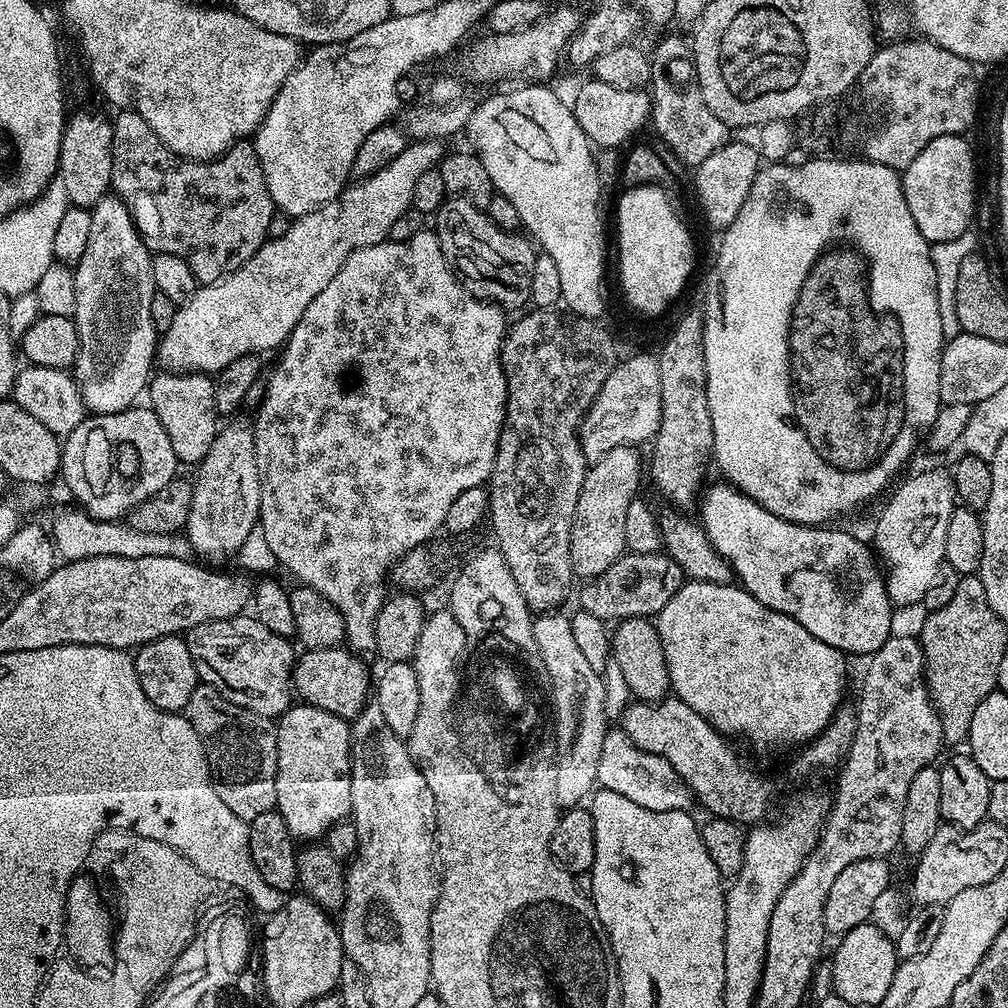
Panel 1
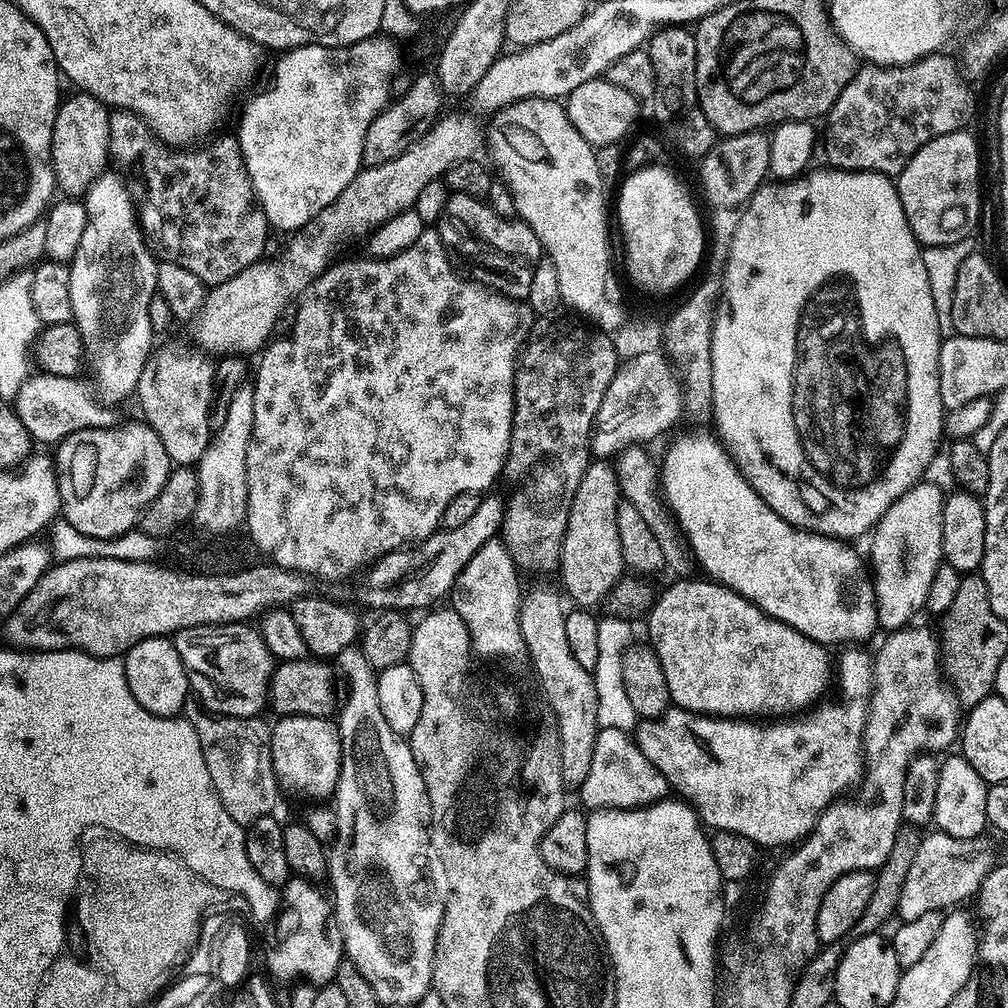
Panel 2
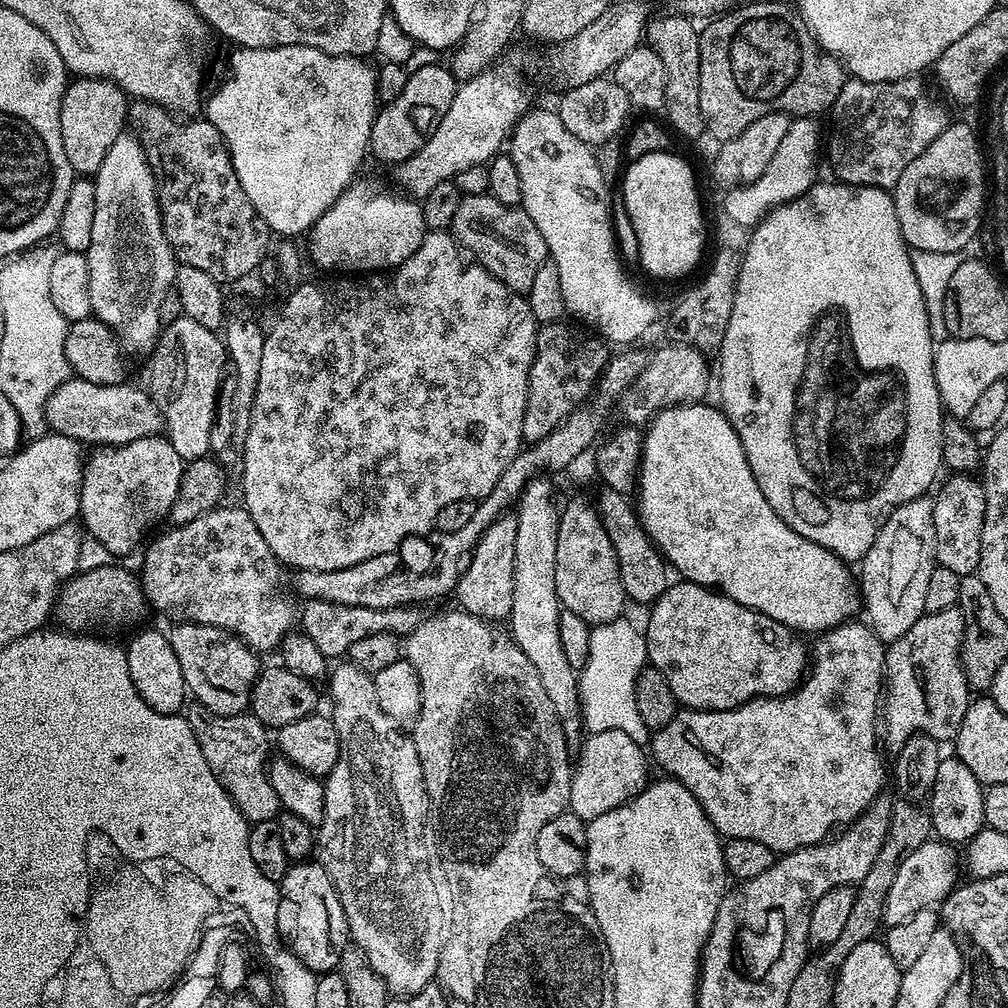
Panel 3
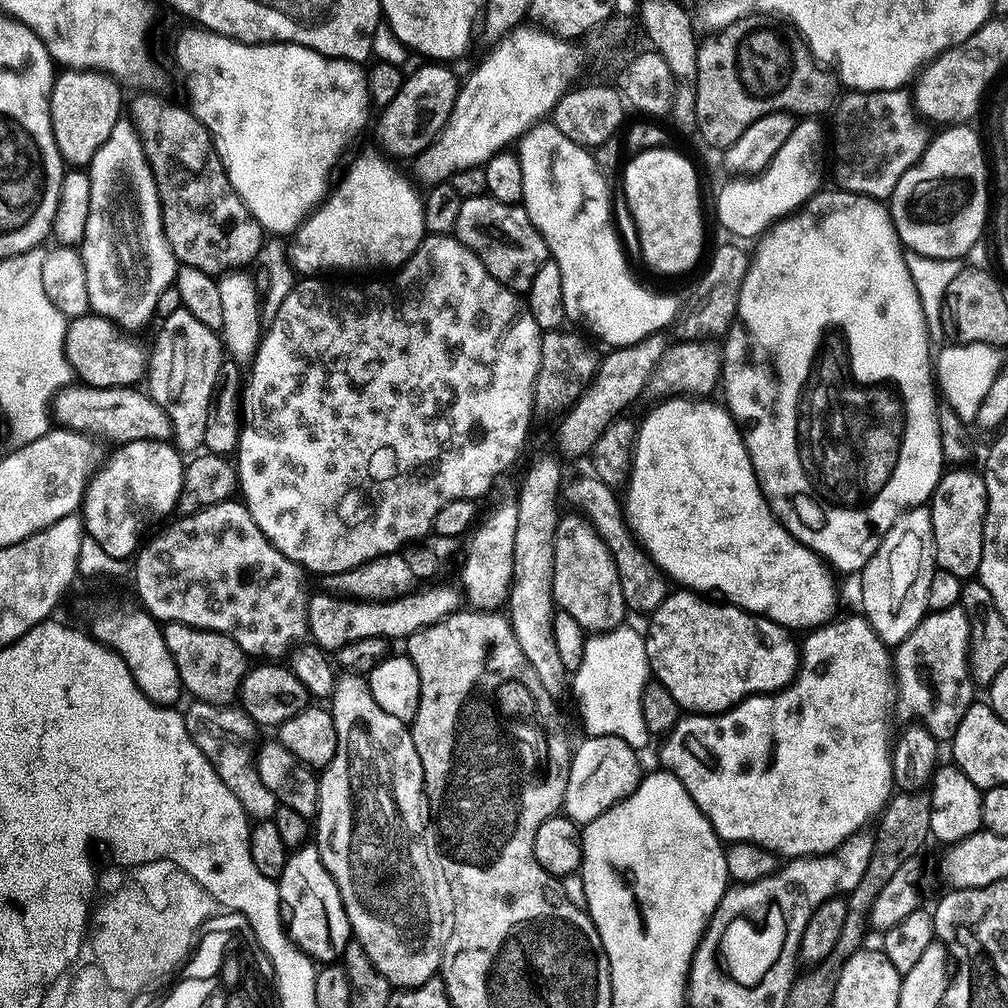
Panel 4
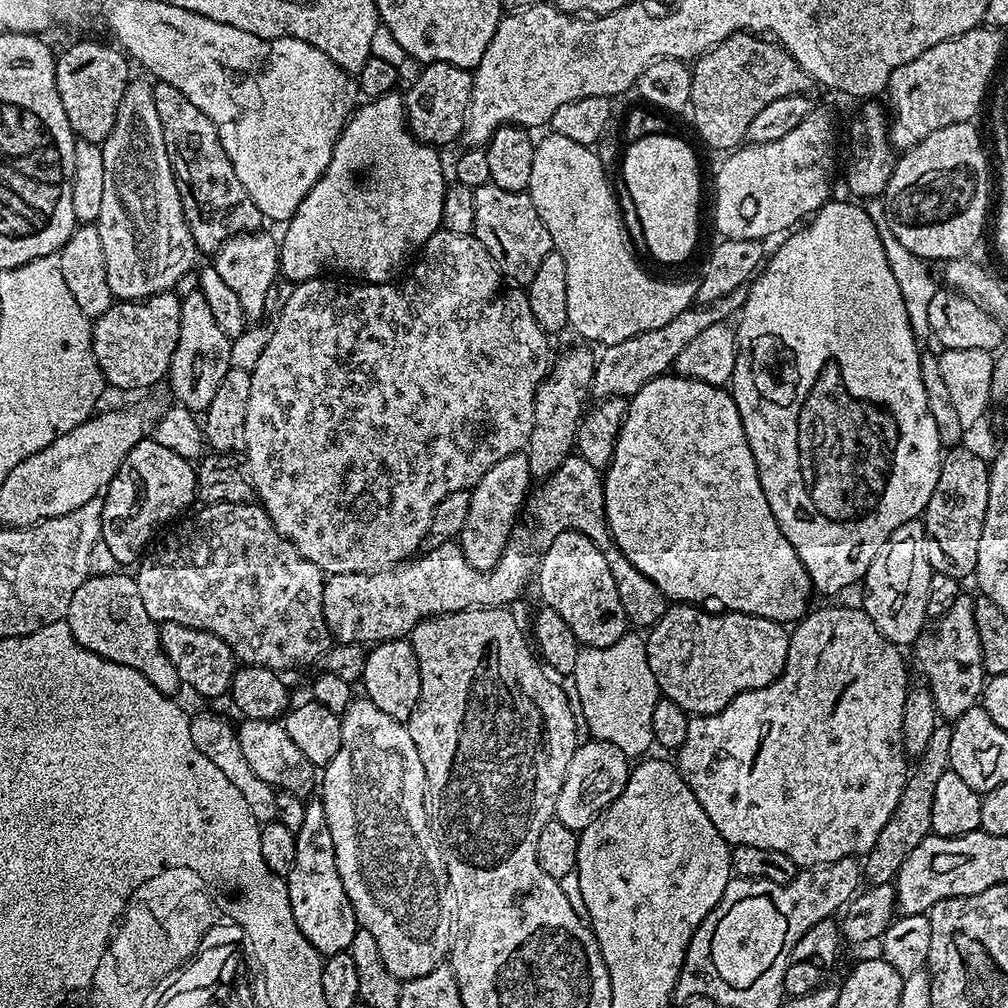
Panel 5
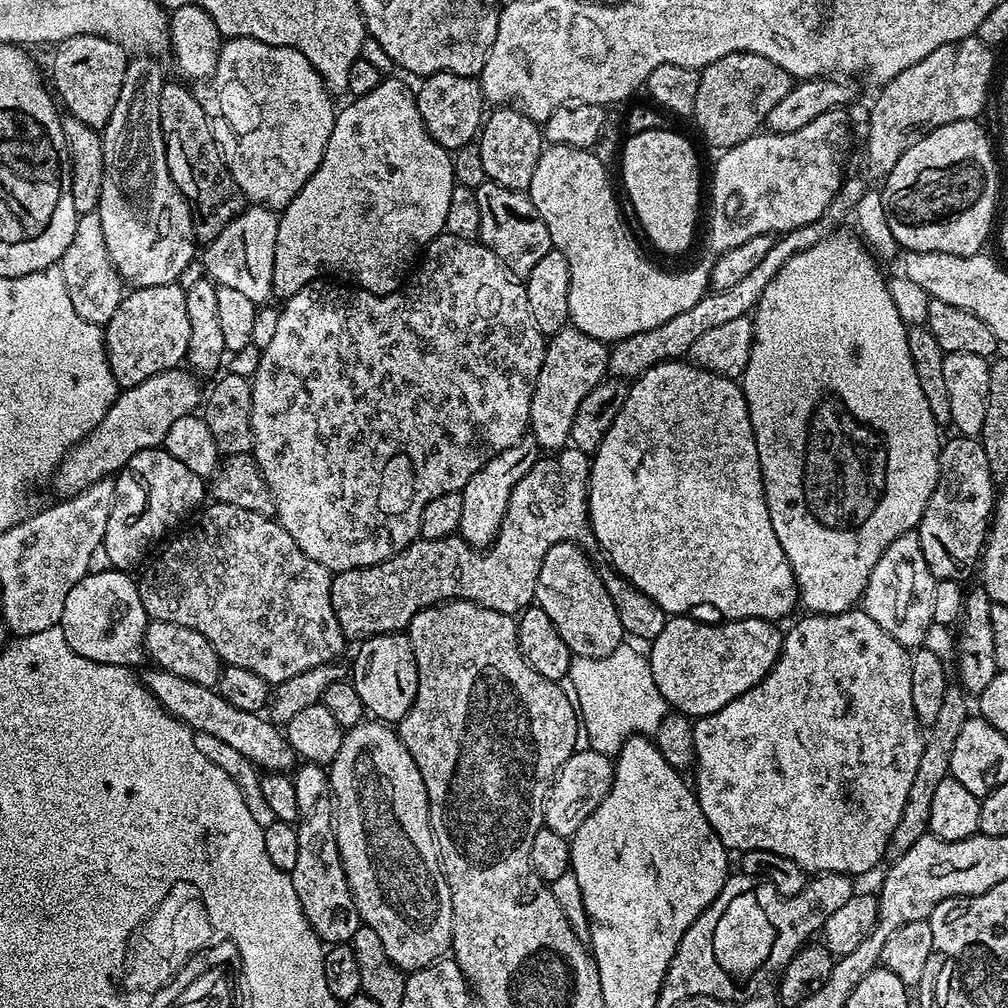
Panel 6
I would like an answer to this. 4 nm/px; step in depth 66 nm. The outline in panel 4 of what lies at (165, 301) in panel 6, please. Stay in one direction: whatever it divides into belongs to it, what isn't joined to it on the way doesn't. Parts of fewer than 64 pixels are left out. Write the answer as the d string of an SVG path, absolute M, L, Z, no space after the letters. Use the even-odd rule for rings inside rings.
M85 314L69 323L65 340L68 363L75 375L89 388L131 388L145 379L150 363L149 353L113 320ZM81 376L81 378L80 378ZM140 380L140 381L139 381Z

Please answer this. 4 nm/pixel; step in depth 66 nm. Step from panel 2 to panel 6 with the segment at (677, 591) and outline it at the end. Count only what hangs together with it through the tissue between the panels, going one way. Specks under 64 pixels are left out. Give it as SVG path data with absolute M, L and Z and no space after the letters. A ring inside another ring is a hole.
M676 614L665 619L662 634L650 641L649 648L652 649L647 649L646 655L654 682L665 702L689 718L699 718L722 710L722 706L734 702L734 698L760 684L776 665L784 637L781 629L776 629L779 627L771 620L724 620L720 624L703 624L692 618L688 614Z

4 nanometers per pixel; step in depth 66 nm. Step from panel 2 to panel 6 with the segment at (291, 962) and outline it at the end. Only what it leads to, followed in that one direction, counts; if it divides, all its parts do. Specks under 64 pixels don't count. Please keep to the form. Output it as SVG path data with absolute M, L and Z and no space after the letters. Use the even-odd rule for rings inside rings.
M301 763L292 776L294 798L298 800L298 862L290 873L298 902L308 920L308 927L315 930L325 945L346 944L362 927L360 911L348 889L348 879L340 861L336 845L334 801L330 776L319 764Z

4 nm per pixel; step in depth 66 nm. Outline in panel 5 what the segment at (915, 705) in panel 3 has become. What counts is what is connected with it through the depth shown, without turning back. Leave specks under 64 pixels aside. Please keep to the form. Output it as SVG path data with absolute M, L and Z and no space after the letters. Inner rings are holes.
M961 594L954 606L935 621L936 637L928 636L929 634L921 635L914 645L916 668L924 675L923 683L936 699L937 713L948 722L956 721L962 714L966 714L966 710L977 707L984 695L986 673L982 662L982 642L978 642L978 626L974 618L975 605L976 601L971 595L968 597L968 594Z

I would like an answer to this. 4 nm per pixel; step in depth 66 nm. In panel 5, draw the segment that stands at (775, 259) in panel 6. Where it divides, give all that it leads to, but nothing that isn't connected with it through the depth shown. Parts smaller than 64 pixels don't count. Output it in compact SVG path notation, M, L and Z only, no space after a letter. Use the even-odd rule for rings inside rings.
M743 284L738 286L738 290L732 290L726 298L718 298L709 304L687 308L682 314L670 318L666 326L634 334L634 338L626 338L626 342L607 345L596 357L591 395L596 400L605 400L608 396L631 398L634 394L638 394L638 390L642 390L646 382L665 375L675 365L678 354L682 354L686 345L694 338L698 338L702 330L731 321L744 307L748 290L749 285Z

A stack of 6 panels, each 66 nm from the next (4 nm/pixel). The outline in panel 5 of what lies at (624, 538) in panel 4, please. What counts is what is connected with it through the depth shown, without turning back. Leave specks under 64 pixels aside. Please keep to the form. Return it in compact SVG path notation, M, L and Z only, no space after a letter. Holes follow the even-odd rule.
M573 454L562 462L562 466L558 466L553 476L541 479L537 484L540 485L531 489L526 500L526 512L532 515L533 542L544 546L563 532L586 534L590 542L602 550L602 558L606 558L606 566L610 566L610 574L614 574L618 598L622 598L622 610L626 610L629 625L636 627L637 624L643 630L651 629L653 624L660 621L662 614L666 614L670 601L660 593L658 586L654 586L654 582L650 582L650 578L646 578L646 574L633 566L622 550L618 550L608 529L601 469L590 466L590 462L579 454Z

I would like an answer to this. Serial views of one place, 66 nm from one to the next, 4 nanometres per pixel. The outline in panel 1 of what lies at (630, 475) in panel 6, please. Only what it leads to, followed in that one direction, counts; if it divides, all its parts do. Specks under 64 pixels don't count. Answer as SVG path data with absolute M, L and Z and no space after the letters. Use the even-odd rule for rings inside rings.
M727 482L719 483L703 493L698 504L698 520L709 543L732 567L735 579L745 590L758 598L762 606L778 610L794 618L794 622L802 622L802 626L806 626L814 638L822 638L826 646L834 646L845 654L857 652L861 658L877 652L888 641L888 637L893 635L894 605L888 596L885 573L873 549L869 545L868 549L858 537L848 532L839 532L836 526L809 526L778 518L762 505L755 504L745 492L738 491Z

